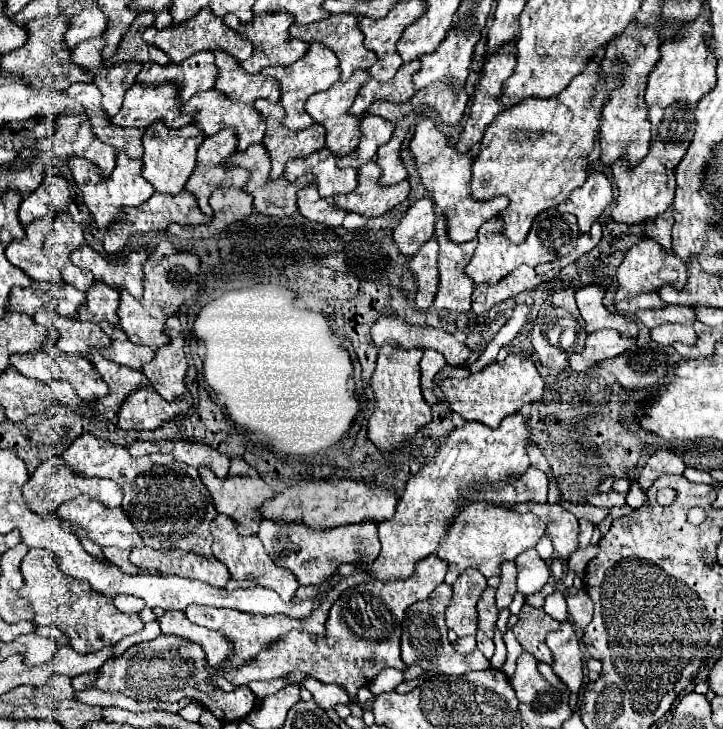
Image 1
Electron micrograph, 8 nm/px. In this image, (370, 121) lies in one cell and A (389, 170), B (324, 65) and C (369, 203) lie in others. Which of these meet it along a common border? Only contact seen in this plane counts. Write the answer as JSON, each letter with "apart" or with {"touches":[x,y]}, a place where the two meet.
{"A":{"touches":[383,143]},"B":"apart","C":{"touches":[366,162]}}

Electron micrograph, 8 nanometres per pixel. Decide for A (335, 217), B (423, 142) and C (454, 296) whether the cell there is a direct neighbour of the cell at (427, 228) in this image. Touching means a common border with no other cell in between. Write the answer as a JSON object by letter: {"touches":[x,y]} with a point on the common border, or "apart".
{"A":"apart","B":{"touches":[434,203]},"C":{"touches":[435,225]}}

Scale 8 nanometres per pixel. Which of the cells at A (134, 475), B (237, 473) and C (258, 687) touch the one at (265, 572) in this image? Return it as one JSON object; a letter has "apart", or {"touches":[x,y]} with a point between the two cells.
{"A":{"touches":[212,536]},"B":{"touches":[236,525]},"C":"apart"}

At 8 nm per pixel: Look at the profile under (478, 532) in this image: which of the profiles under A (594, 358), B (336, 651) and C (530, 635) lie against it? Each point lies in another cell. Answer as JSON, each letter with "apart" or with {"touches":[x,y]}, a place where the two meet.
{"A":"apart","B":{"touches":[446,564]},"C":"apart"}

